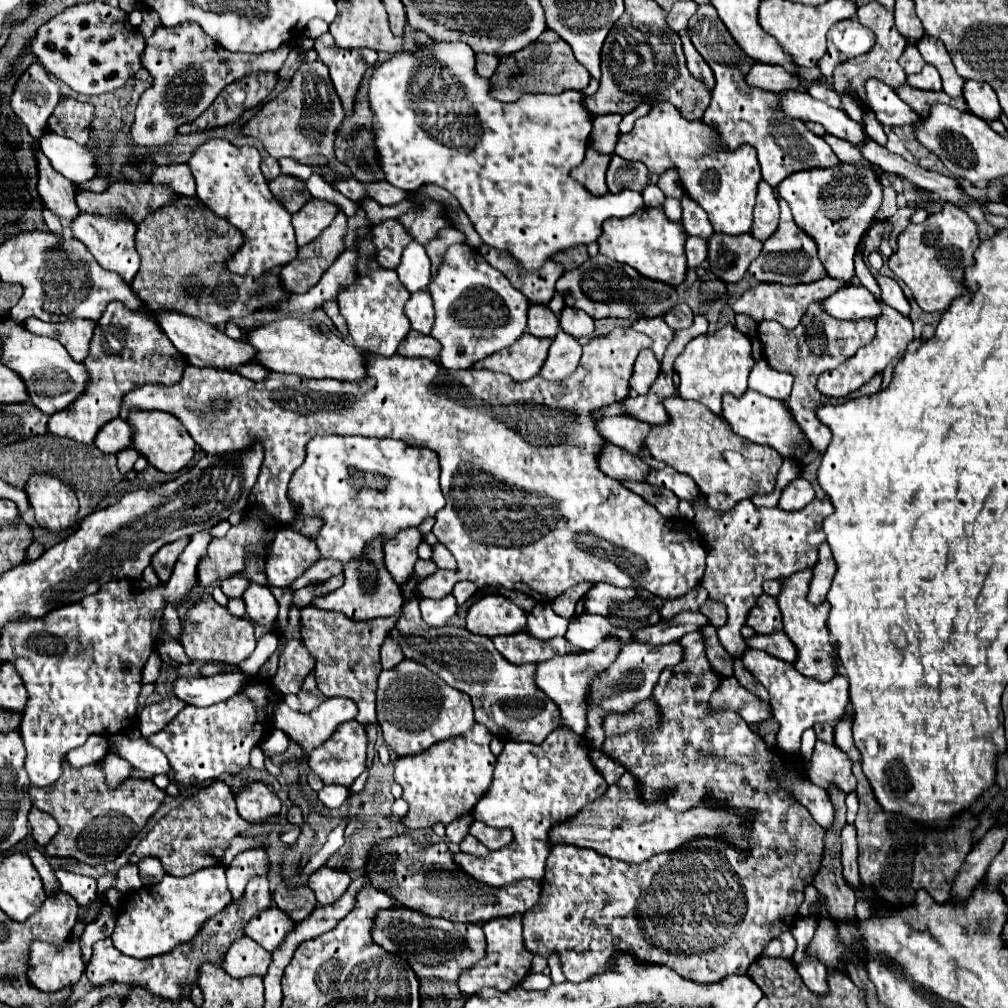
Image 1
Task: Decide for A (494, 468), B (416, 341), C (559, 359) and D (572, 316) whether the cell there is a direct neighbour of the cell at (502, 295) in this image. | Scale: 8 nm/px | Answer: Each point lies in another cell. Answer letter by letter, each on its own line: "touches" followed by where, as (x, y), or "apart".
A: touches (451, 368)
B: touches (439, 343)
C: apart
D: apart

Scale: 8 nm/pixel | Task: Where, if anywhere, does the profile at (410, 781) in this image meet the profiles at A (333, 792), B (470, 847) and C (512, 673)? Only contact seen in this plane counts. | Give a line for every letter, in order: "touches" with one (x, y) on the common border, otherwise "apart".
A: apart
B: apart
C: touches (486, 728)

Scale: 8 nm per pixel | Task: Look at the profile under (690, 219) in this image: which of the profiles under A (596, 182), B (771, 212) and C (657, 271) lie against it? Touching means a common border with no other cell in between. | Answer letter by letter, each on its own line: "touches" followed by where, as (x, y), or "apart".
A: apart
B: apart
C: touches (683, 229)

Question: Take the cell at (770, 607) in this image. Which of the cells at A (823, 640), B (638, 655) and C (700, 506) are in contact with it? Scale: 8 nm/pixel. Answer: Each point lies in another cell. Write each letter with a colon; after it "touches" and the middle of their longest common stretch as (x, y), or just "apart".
A: touches (781, 613)
B: apart
C: touches (753, 608)

